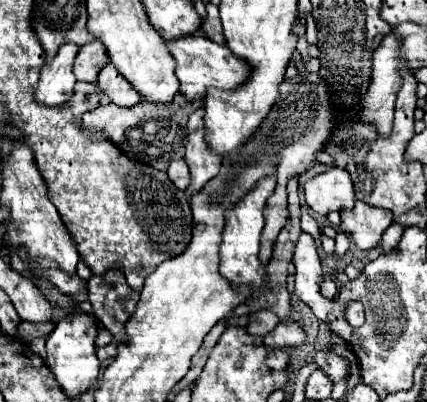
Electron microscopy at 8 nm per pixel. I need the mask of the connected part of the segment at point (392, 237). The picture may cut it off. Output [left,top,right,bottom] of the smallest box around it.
[380,224,404,250]

